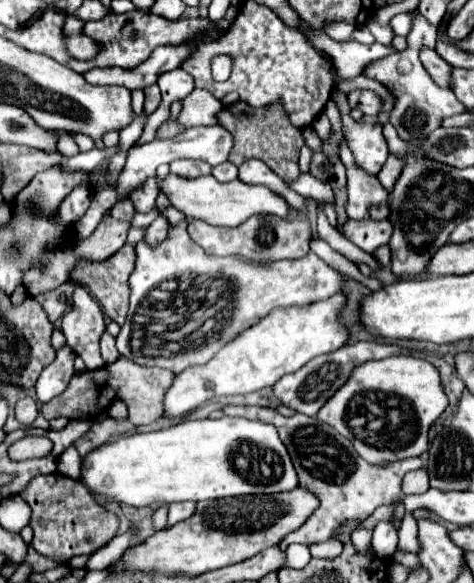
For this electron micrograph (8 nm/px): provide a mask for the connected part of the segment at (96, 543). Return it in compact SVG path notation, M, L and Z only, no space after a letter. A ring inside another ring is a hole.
M60 473L34 477L26 491L20 493L20 497L32 509L32 547L44 557L58 561L60 565L66 565L76 555L92 555L94 551L108 545L118 531L116 515L100 507L80 481L68 479Z

